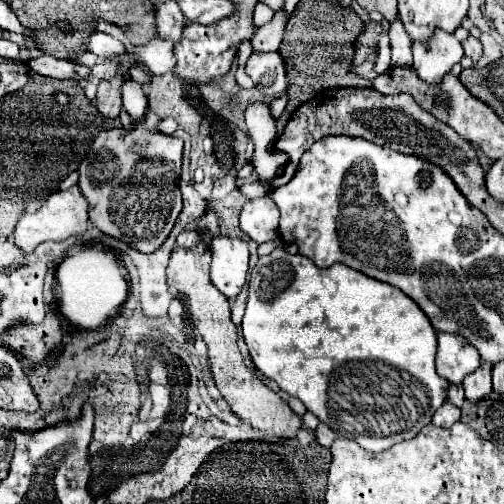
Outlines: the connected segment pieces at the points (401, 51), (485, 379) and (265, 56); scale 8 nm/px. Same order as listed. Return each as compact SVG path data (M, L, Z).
M399 16L389 24L389 38L391 66L411 66L411 38L407 36Z
M481 362L481 366L465 376L463 380L463 388L465 388L465 398L467 400L481 400L483 396L487 396L491 392L491 364L489 362Z
M279 50L275 52L253 52L245 64L247 76L267 94L279 94L287 88L285 62Z

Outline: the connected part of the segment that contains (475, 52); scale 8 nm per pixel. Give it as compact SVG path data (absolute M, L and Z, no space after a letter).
M469 36L465 42L463 42L463 48L465 48L465 56L469 56L469 58L473 58L475 62L481 58L481 54L483 54L483 48L481 48L481 42L477 40L477 38L473 38L473 36Z

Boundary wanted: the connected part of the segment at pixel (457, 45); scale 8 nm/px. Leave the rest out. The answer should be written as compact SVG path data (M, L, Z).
M435 30L425 42L413 42L413 68L427 82L441 82L443 74L447 74L461 58L461 42L445 30Z

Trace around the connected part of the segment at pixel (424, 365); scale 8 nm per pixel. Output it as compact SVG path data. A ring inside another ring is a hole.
M277 246L271 254L261 256L257 260L251 276L249 276L249 300L247 300L241 332L243 332L245 344L249 348L251 360L253 360L257 370L261 370L267 378L271 378L281 390L299 398L305 404L305 408L309 412L313 412L321 422L329 424L329 428L337 436L351 438L351 440L359 442L363 448L367 448L371 452L381 452L385 448L391 448L397 442L411 440L425 424L431 422L431 416L435 414L435 410L447 400L449 382L445 378L441 378L435 370L437 330L433 330L429 318L425 318L425 314L419 310L419 306L405 292L397 290L395 286L383 284L375 278L369 278L365 274L359 274L345 264L333 264L331 268L321 270L307 256L301 256L301 254L293 256L283 246Z

